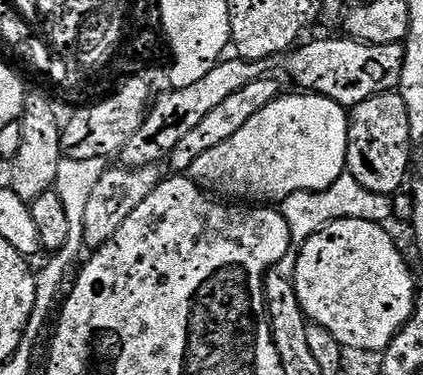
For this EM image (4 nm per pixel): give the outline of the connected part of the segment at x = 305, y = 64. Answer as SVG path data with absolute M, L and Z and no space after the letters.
M335 36L332 40L300 43L282 57L281 63L288 78L299 87L296 89L329 98L346 110L356 108L361 102L377 94L398 89L401 70L405 66L403 44L367 44L364 40L340 36Z

